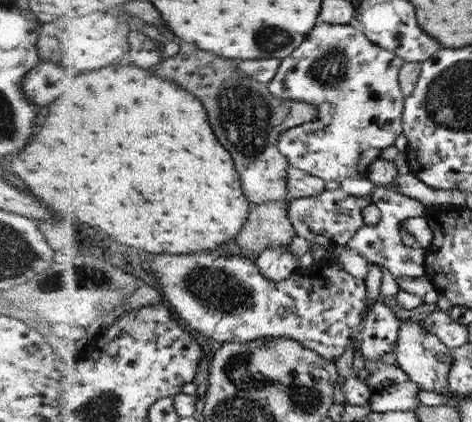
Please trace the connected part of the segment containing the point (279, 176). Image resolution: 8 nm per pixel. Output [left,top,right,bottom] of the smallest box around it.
[150,49,318,205]

